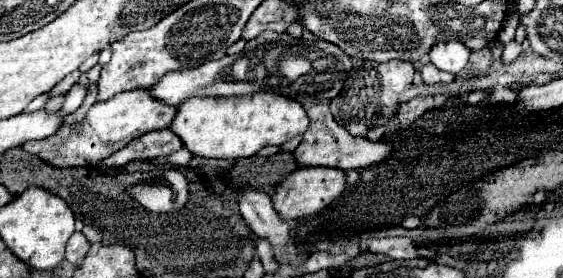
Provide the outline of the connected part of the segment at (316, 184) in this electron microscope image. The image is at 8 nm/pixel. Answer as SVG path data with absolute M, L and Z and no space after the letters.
M298 167L274 193L272 203L274 209L280 213L284 221L300 219L308 215L320 213L320 209L326 209L332 205L348 187L346 171L342 169L330 169L330 167Z

